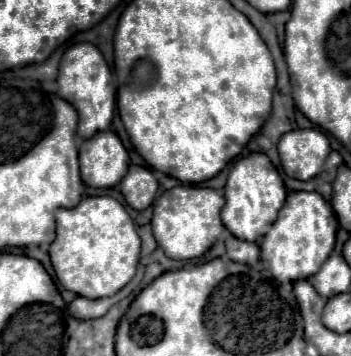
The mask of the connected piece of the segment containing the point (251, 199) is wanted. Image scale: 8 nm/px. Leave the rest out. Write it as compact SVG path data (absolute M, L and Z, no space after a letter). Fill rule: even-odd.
M251 153L249 157L239 159L231 167L231 173L227 177L227 185L225 185L225 207L221 211L223 225L237 239L257 241L275 223L279 209L285 203L285 197L287 197L285 185L283 185L281 177L279 177L279 171L269 161L269 157L265 153ZM227 195L229 195L229 201L227 201Z

